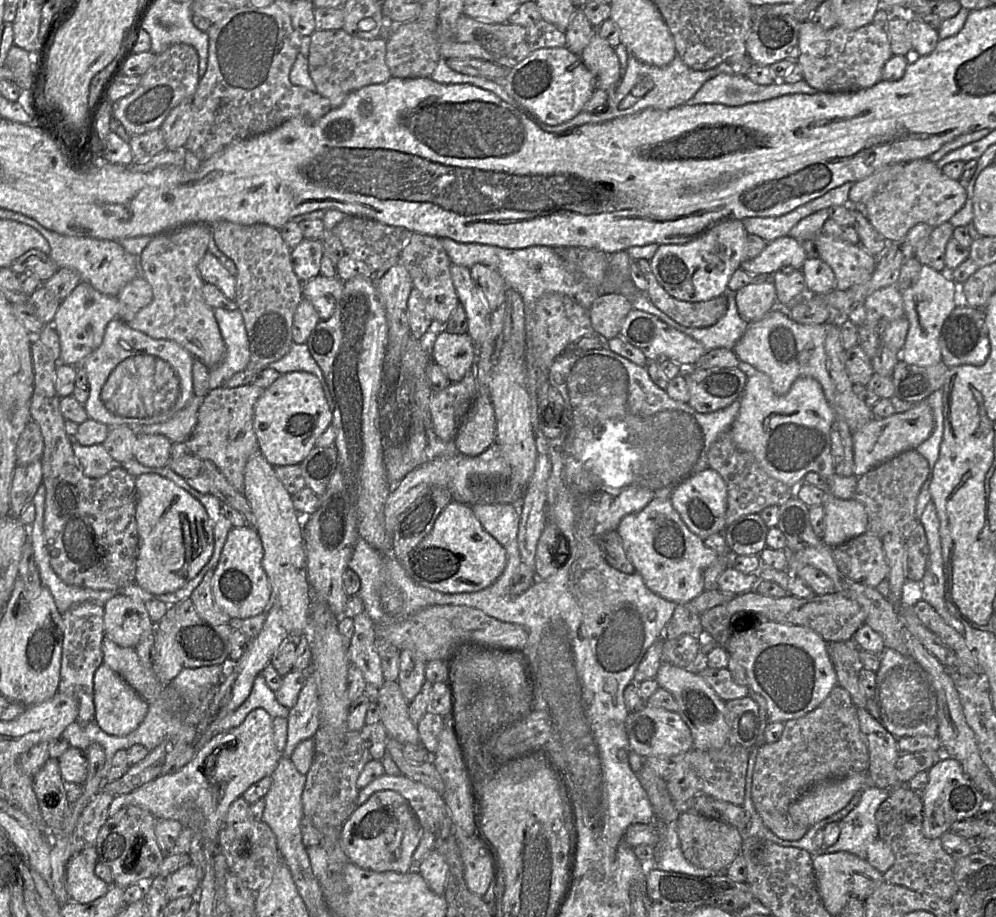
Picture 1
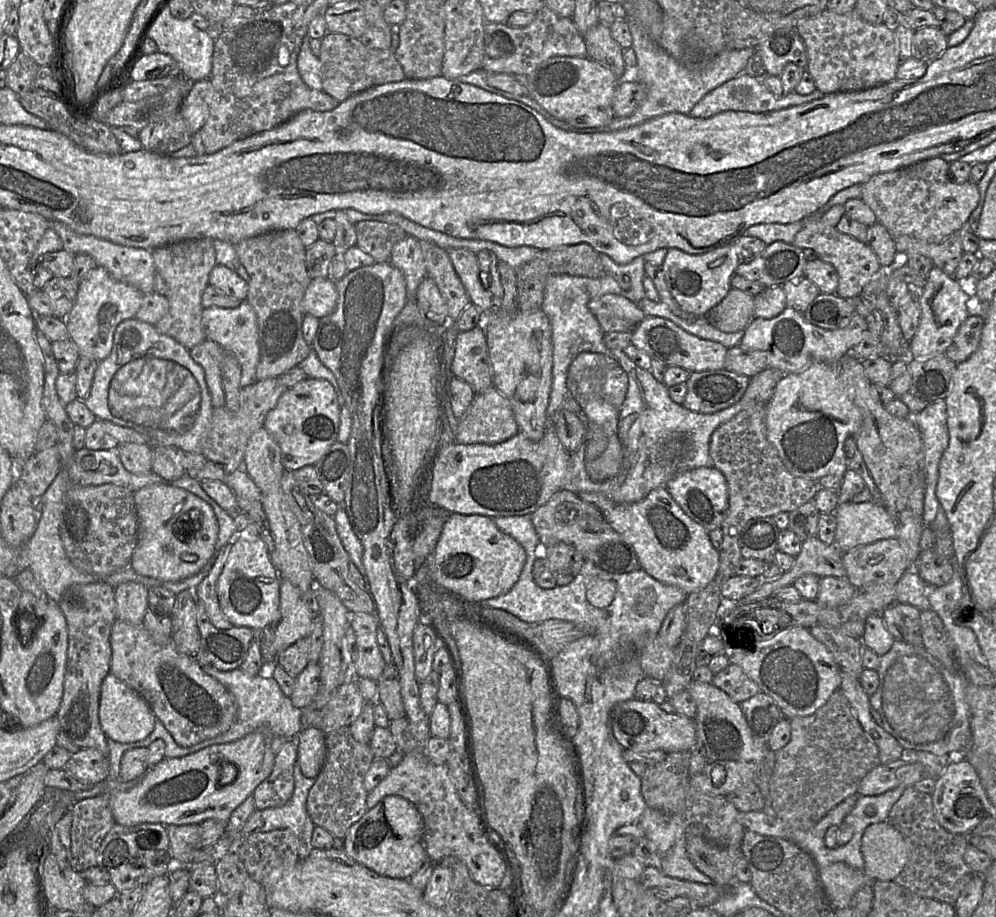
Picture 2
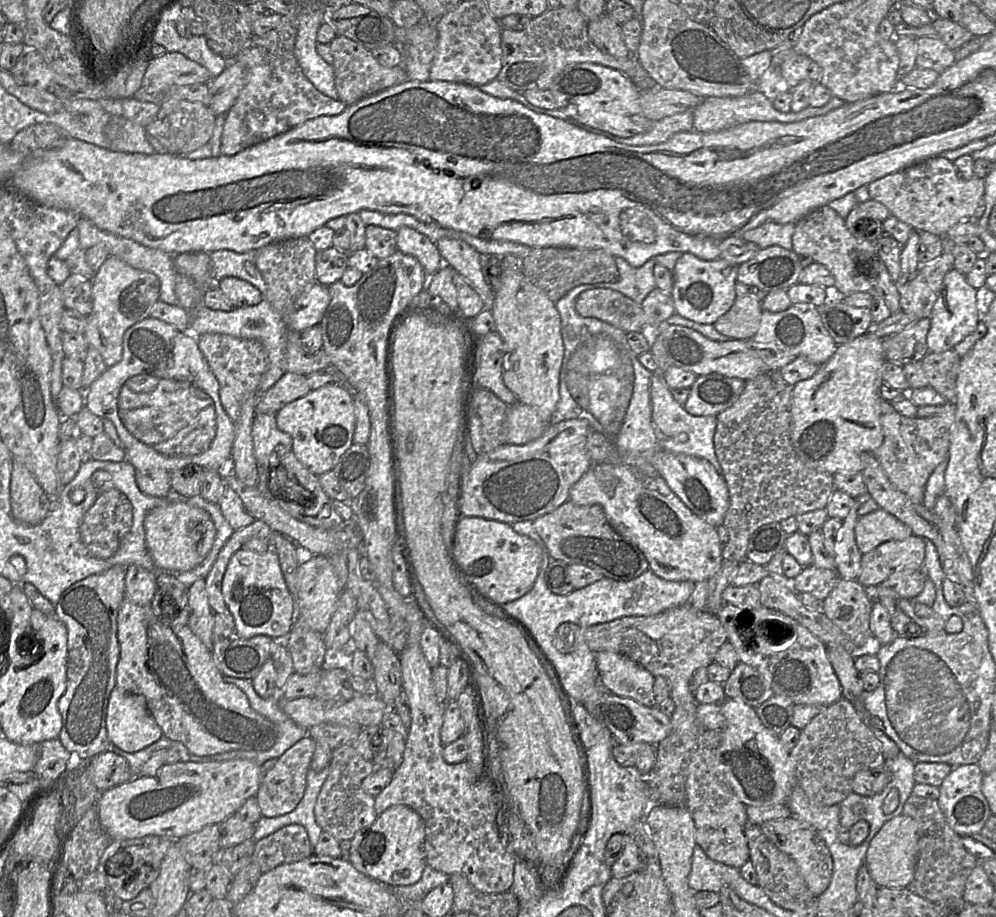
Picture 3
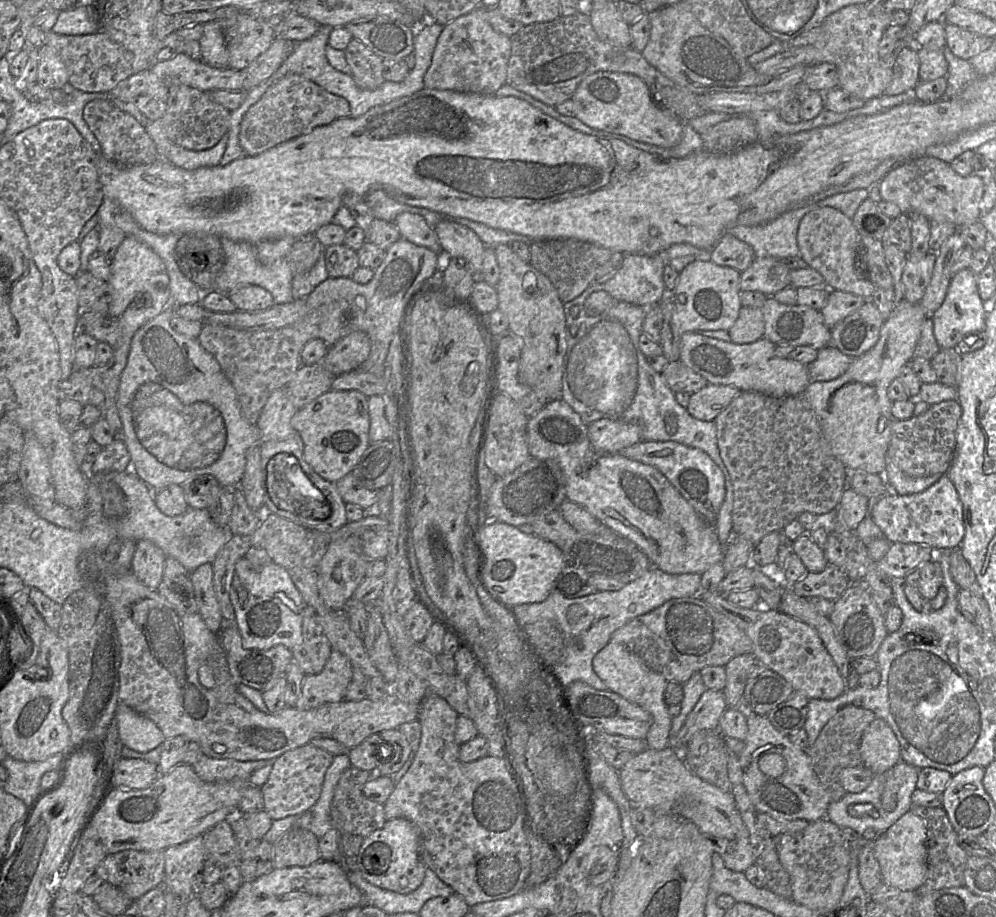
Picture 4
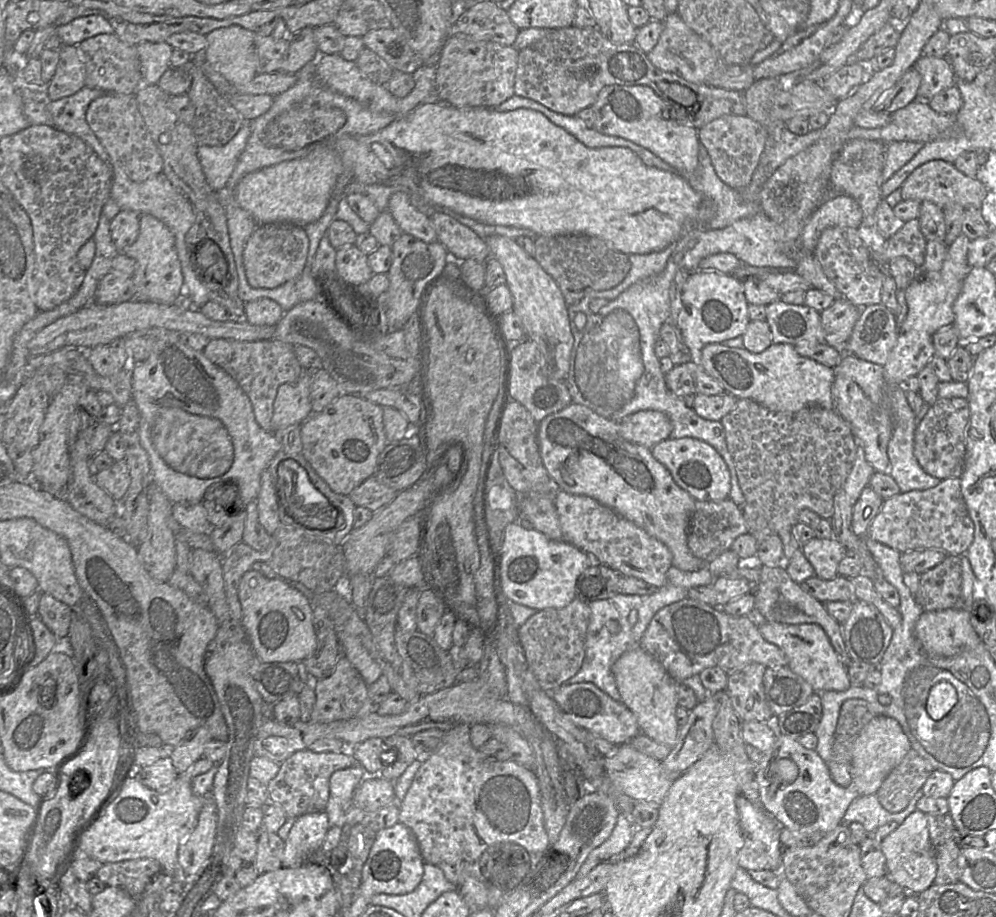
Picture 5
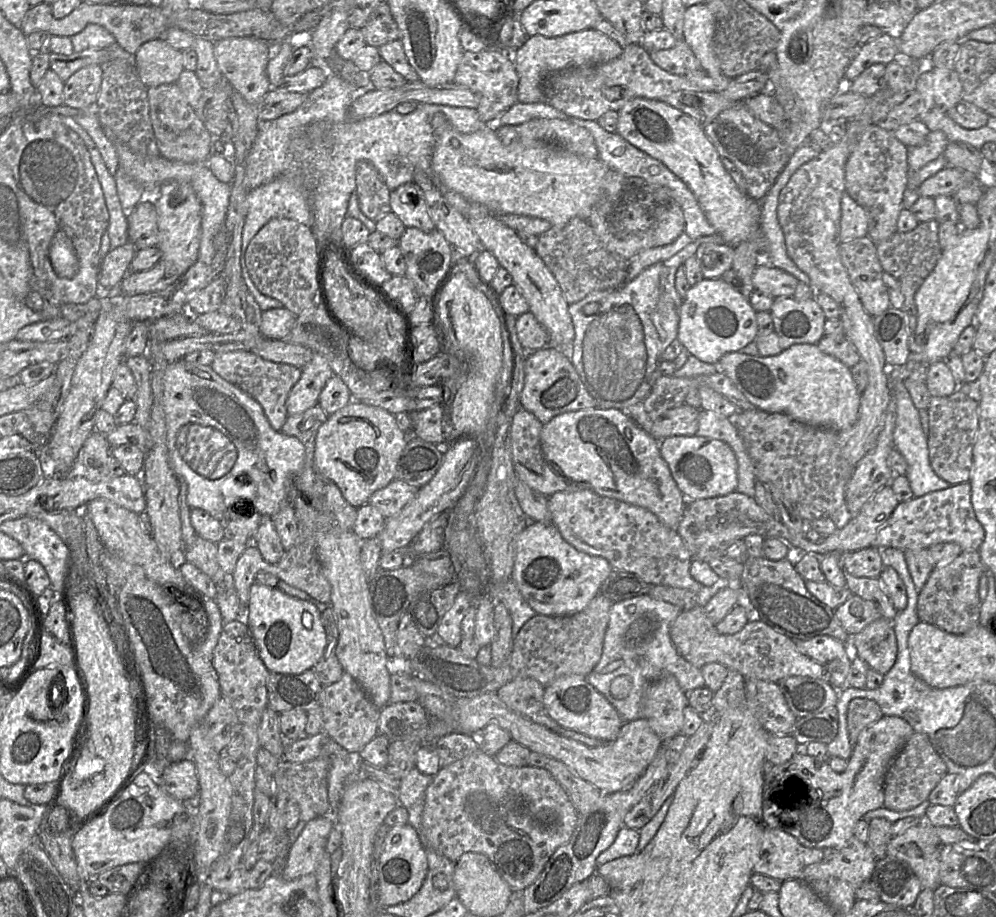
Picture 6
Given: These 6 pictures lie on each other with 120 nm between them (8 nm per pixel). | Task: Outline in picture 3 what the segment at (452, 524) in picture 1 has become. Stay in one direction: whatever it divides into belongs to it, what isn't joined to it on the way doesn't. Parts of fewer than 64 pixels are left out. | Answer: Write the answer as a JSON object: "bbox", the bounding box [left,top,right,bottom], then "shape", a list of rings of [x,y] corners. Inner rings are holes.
{"bbox":[448,515,548,604],"shape":[[[458,515],[451,530],[448,553],[471,591],[476,590],[488,601],[501,604],[517,600],[532,589],[543,568],[545,556],[548,556],[545,547],[541,547],[527,536],[516,533],[510,524],[461,515]]]}

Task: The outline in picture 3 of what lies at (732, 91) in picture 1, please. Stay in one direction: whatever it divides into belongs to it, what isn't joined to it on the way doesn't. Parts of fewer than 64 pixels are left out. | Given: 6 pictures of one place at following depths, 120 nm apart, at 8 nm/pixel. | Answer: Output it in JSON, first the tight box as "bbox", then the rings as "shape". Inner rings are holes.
{"bbox":[693,89,847,133],"shape":[[[756,89],[740,97],[711,96],[704,98],[702,102],[693,109],[693,123],[695,130],[704,133],[722,131],[751,121],[794,123],[811,117],[825,115],[845,103],[847,102],[832,95],[829,102],[822,107],[809,106],[799,112],[783,113],[776,110],[773,106],[773,102],[767,98],[763,92]]]}

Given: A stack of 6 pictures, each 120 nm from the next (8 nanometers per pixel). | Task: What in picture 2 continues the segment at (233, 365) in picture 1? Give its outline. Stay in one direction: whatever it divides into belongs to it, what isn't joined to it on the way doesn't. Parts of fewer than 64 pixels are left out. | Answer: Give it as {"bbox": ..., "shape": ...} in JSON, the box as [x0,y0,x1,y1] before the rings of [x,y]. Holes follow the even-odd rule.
{"bbox":[202,301,260,386],"shape":[[[247,301],[234,308],[209,307],[202,311],[202,325],[207,339],[210,339],[227,352],[232,353],[241,368],[241,386],[254,384],[256,367],[259,362],[260,350],[258,343],[258,322],[255,311]]]}

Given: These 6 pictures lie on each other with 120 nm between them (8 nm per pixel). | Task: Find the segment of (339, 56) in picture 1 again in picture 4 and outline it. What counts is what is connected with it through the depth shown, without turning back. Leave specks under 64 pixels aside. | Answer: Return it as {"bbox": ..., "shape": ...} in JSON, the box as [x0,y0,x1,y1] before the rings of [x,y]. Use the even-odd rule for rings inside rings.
{"bbox":[343,37,384,90],"shape":[[[353,37],[343,52],[359,88],[373,90],[384,83],[382,59],[371,49]]]}

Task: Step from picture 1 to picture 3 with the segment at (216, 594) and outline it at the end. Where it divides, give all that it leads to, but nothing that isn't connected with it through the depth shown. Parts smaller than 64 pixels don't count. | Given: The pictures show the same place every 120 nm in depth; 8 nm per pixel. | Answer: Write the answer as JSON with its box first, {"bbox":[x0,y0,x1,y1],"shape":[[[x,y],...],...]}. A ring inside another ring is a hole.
{"bbox":[221,548,297,639],"shape":[[[242,548],[236,551],[228,562],[221,590],[239,637],[249,639],[262,634],[273,639],[285,639],[291,631],[297,617],[296,602],[273,549],[264,553]]]}

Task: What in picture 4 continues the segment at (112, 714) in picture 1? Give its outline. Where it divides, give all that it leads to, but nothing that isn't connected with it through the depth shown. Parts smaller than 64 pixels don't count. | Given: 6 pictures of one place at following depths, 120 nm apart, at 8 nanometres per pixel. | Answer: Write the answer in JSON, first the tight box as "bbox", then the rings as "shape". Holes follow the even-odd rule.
{"bbox":[114,701,165,753],"shape":[[[119,701],[114,721],[123,746],[140,753],[147,753],[165,741],[160,728],[149,718],[139,714]]]}

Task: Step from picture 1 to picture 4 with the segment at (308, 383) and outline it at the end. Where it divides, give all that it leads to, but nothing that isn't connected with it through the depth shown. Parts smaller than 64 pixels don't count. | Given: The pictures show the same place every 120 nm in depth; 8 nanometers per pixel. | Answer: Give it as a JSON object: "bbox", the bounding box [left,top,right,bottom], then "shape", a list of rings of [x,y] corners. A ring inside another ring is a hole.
{"bbox":[291,390,370,483],"shape":[[[329,390],[298,409],[291,425],[304,443],[305,461],[322,478],[335,483],[351,472],[370,445],[368,397],[357,390]]]}

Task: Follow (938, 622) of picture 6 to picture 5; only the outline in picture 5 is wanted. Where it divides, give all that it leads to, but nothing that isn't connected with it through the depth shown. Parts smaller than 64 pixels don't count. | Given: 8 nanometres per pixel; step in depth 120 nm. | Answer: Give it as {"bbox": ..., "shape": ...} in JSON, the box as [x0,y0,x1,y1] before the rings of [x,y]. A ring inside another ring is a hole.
{"bbox":[916,555,963,612],"shape":[[[947,555],[940,564],[921,573],[919,587],[916,601],[925,612],[963,609],[961,556]]]}

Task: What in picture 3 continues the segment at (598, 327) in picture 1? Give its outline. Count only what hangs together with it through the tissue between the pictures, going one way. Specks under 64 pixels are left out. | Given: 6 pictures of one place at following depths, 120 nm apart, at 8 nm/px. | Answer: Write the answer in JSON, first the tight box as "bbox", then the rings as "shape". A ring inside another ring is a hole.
{"bbox":[576,289,646,333],"shape":[[[611,289],[583,292],[576,301],[576,311],[582,317],[599,319],[625,333],[642,332],[646,322],[641,305]]]}

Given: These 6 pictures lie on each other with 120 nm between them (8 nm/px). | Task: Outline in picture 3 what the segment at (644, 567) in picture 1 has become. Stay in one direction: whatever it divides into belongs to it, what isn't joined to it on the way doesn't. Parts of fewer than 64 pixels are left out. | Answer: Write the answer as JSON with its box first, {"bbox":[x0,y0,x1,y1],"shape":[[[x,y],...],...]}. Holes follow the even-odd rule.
{"bbox":[569,463,723,584],"shape":[[[592,463],[571,487],[569,500],[580,506],[600,506],[614,530],[634,543],[646,557],[650,570],[664,580],[691,581],[696,584],[712,577],[723,562],[723,544],[716,527],[695,515],[660,475],[646,478],[622,463]]]}

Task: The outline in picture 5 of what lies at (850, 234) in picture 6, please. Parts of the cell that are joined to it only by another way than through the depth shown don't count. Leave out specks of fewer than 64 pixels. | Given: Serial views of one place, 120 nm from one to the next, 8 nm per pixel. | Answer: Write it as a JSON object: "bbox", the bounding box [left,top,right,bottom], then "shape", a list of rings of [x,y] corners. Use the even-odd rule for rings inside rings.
{"bbox":[802,194,862,252],"shape":[[[845,194],[826,197],[817,207],[815,219],[807,230],[802,232],[807,250],[813,252],[822,231],[831,226],[858,228],[862,222],[862,210],[857,201]]]}

